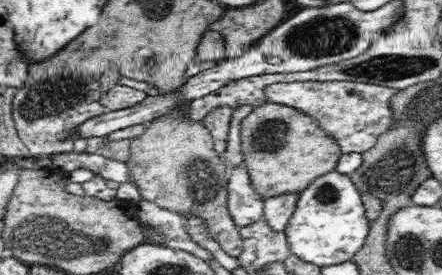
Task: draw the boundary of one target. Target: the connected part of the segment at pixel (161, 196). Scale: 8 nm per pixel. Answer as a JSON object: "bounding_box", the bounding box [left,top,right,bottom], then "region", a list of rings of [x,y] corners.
{"bounding_box":[126,100,244,258],"region":[[[184,100],[168,113],[147,123],[147,128],[131,140],[130,159],[126,164],[130,168],[132,182],[136,182],[140,188],[142,200],[158,205],[158,208],[178,213],[183,218],[202,217],[208,225],[208,237],[214,239],[226,254],[237,258],[243,251],[244,241],[239,233],[239,227],[234,224],[227,208],[229,168],[214,149],[210,130],[204,127],[201,120],[196,121],[187,117],[189,105],[190,101]]]}

